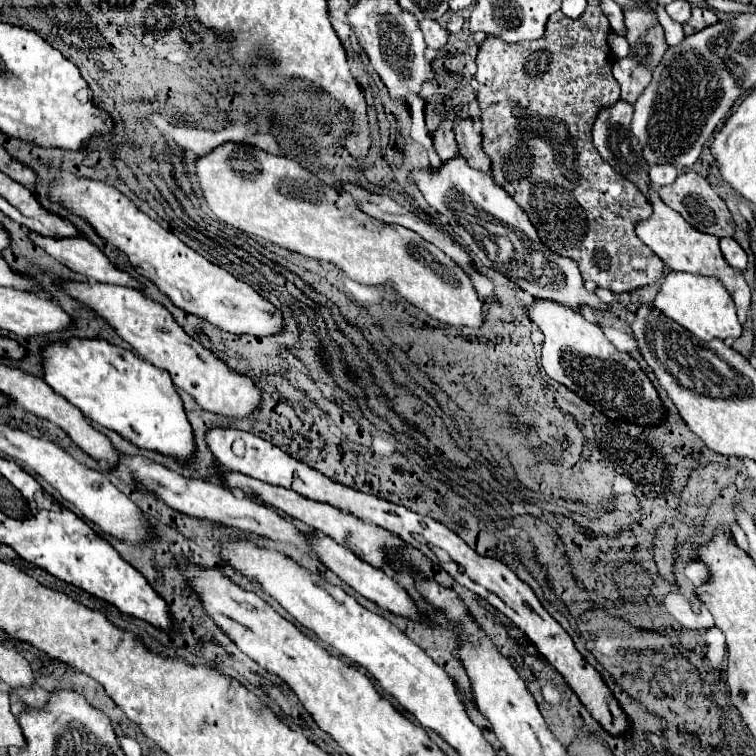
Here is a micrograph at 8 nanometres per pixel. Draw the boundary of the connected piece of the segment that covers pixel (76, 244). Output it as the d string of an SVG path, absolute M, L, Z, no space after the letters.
M37 233L31 235L31 239L43 247L53 259L67 265L71 271L89 277L97 283L111 283L111 285L125 285L137 291L143 291L143 285L131 277L129 273L117 269L105 253L93 245L91 241L83 237L69 237L69 239L51 239L41 237Z

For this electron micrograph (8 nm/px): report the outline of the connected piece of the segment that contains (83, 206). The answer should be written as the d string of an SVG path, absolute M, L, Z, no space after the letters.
M59 173L49 195L53 201L87 219L103 239L107 239L113 247L121 249L129 257L141 275L155 281L161 293L165 293L177 307L185 309L187 313L203 317L215 327L237 335L273 337L285 331L285 317L281 309L269 303L245 281L233 277L223 267L207 261L203 255L187 247L179 237L141 213L135 203L115 187L109 187L101 181L77 179L75 175Z

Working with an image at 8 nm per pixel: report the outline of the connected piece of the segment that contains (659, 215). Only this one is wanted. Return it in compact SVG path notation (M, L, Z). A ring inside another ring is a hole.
M653 187L649 191L649 199L651 199L651 205L653 205L653 215L649 219L643 219L641 223L635 223L637 237L665 263L665 267L669 267L673 271L715 275L727 287L727 291L731 293L735 307L737 307L739 321L745 323L745 317L747 317L747 311L749 311L749 305L751 305L751 291L749 291L749 285L747 285L743 273L735 271L731 265L725 263L721 249L719 249L719 237L707 235L707 233L691 227L677 211L673 211L671 207L667 207L663 203L663 199L659 199L659 193Z

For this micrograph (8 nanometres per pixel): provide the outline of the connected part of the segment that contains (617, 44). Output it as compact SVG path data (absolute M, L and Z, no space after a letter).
M609 31L607 41L609 41L611 51L613 51L617 57L625 57L625 55L629 55L629 45L627 45L627 41L625 41L623 35L619 35L619 33L615 33L615 31Z

